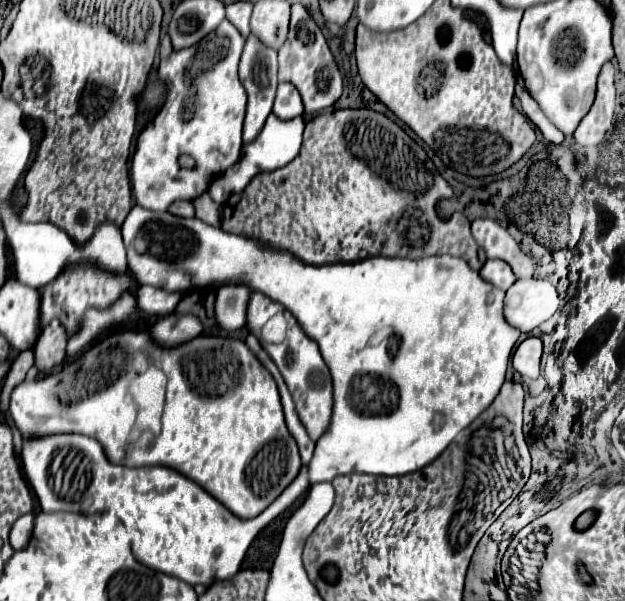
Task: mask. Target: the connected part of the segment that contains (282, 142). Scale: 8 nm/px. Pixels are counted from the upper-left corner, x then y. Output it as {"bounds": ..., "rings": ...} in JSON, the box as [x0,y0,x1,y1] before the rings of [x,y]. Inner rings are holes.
{"bounds":[208,114,304,204],"rings":[[[270,114],[266,118],[266,126],[262,128],[262,134],[258,134],[258,138],[254,138],[254,142],[250,144],[244,144],[242,146],[242,156],[240,156],[240,162],[236,164],[234,170],[222,174],[220,178],[216,178],[208,192],[210,196],[214,198],[214,202],[222,204],[228,200],[228,196],[232,192],[242,192],[244,186],[260,172],[268,172],[268,170],[278,170],[282,166],[286,166],[288,162],[292,162],[298,152],[300,152],[300,146],[302,146],[302,132],[304,132],[304,120],[298,116],[298,118],[292,118],[292,120],[280,120],[276,118],[274,114]]]}

